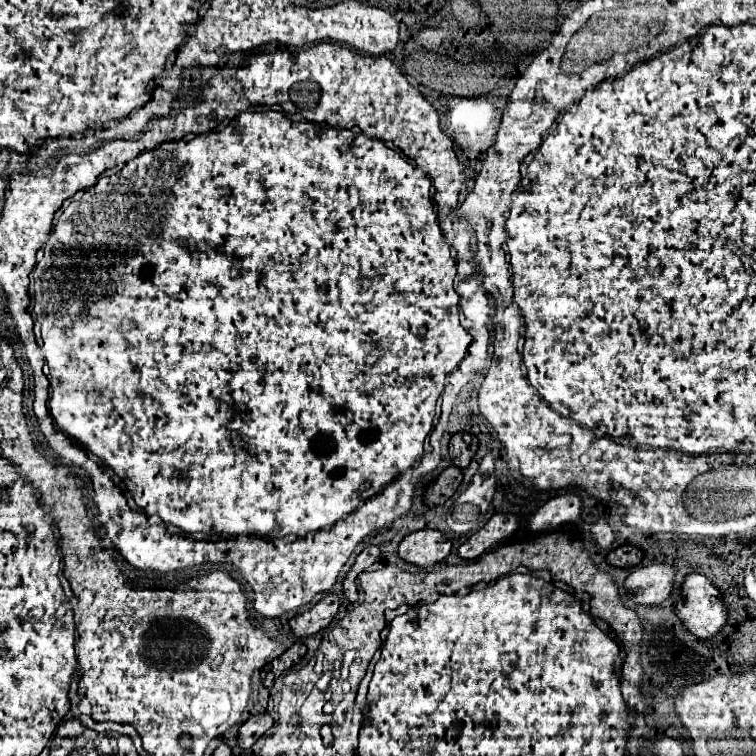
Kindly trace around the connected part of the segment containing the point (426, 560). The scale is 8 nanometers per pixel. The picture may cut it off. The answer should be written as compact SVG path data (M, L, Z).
M425 528L403 538L399 544L399 556L421 568L427 568L449 556L451 548L453 544L443 532Z

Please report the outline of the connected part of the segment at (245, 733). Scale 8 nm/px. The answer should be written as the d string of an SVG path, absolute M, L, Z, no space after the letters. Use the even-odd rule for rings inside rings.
M255 714L239 728L239 746L251 748L269 728L273 726L273 718L269 714Z

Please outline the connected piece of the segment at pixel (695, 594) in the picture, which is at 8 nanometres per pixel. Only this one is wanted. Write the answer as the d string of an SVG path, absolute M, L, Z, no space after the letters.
M689 574L683 582L683 602L675 606L689 632L697 638L717 636L727 624L721 590L703 574Z

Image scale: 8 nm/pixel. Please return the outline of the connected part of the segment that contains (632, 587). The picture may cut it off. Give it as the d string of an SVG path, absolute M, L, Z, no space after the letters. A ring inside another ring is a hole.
M671 564L637 566L625 580L625 588L635 596L637 604L661 604L673 592L675 568Z

